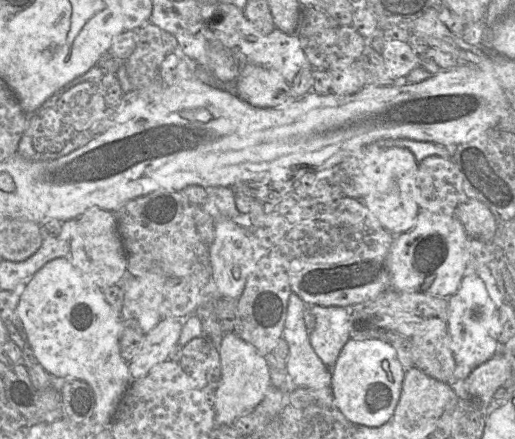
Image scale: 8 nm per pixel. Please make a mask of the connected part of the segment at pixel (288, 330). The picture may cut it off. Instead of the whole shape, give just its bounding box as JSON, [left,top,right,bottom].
[282,293,331,388]

